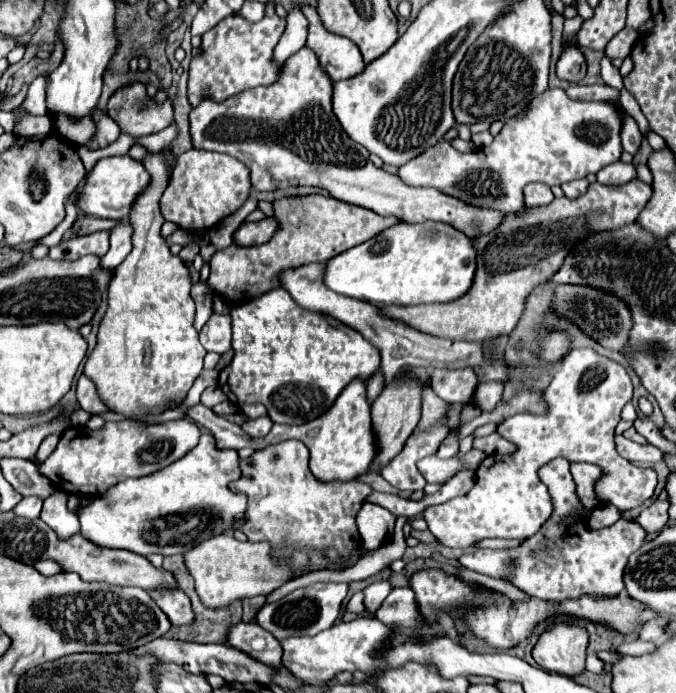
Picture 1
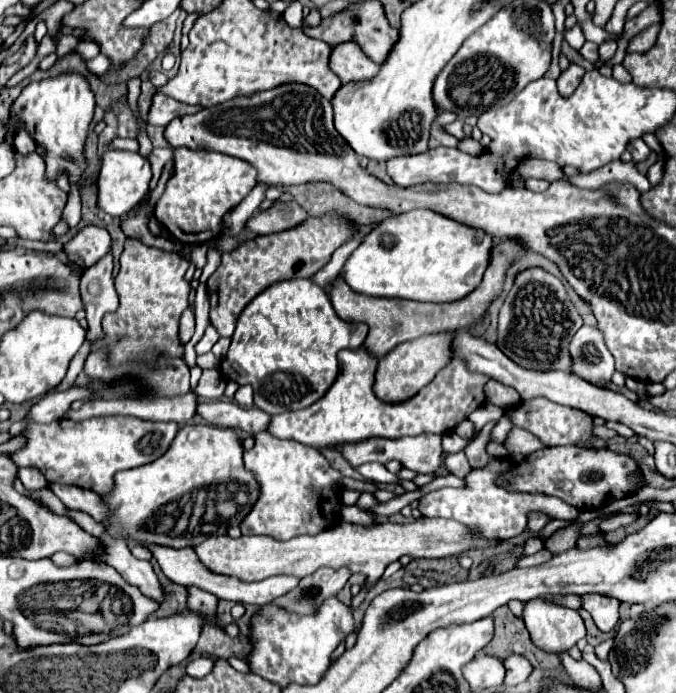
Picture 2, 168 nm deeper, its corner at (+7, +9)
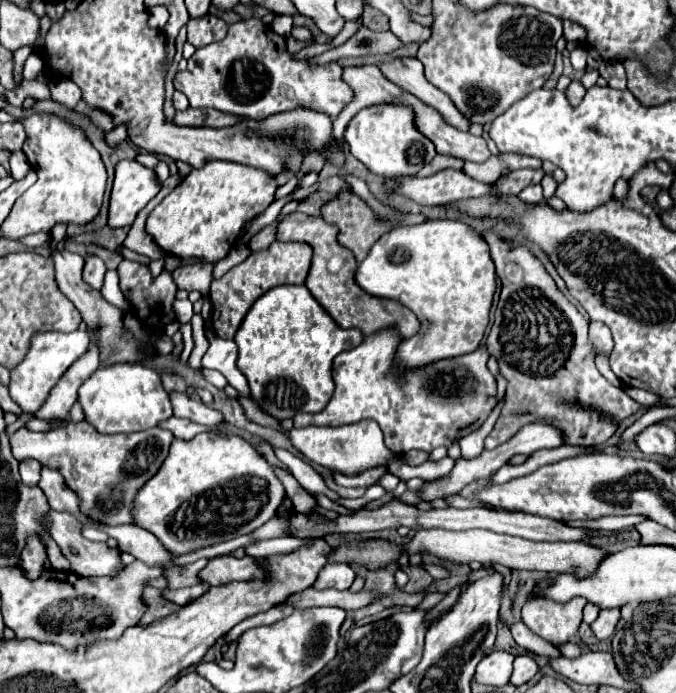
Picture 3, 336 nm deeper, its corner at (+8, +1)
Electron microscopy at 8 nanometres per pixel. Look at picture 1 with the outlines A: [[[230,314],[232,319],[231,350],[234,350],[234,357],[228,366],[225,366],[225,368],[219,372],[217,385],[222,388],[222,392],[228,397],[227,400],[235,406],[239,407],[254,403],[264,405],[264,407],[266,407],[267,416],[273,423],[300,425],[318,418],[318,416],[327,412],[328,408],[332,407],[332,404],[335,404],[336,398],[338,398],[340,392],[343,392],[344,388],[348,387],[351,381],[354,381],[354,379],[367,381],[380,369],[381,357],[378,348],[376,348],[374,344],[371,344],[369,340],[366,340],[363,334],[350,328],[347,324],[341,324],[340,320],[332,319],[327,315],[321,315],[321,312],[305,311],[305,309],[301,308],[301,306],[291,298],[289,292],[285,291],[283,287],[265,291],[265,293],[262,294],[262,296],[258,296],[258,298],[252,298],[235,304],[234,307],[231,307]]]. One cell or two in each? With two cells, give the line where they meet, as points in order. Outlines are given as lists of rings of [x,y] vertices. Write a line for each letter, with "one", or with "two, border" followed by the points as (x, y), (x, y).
A: one

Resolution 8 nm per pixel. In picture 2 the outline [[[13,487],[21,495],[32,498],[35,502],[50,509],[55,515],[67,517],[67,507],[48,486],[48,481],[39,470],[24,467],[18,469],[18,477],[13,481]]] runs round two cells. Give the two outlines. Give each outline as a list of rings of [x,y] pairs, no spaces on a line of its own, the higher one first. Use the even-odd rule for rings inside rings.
[[[24,467],[18,469],[18,477],[25,486],[25,489],[29,491],[39,491],[43,487],[48,486],[48,481],[45,476],[39,470],[34,470],[34,468]]]
[[[17,477],[13,483],[13,487],[18,493],[21,493],[21,495],[25,495],[30,499],[32,498],[43,507],[45,506],[47,509],[50,509],[50,511],[55,513],[55,515],[67,517],[67,507],[61,499],[59,499],[59,497],[50,490],[49,487],[43,487],[43,489],[39,489],[39,491],[29,491],[28,489],[25,489],[25,486],[23,486],[19,477]]]

